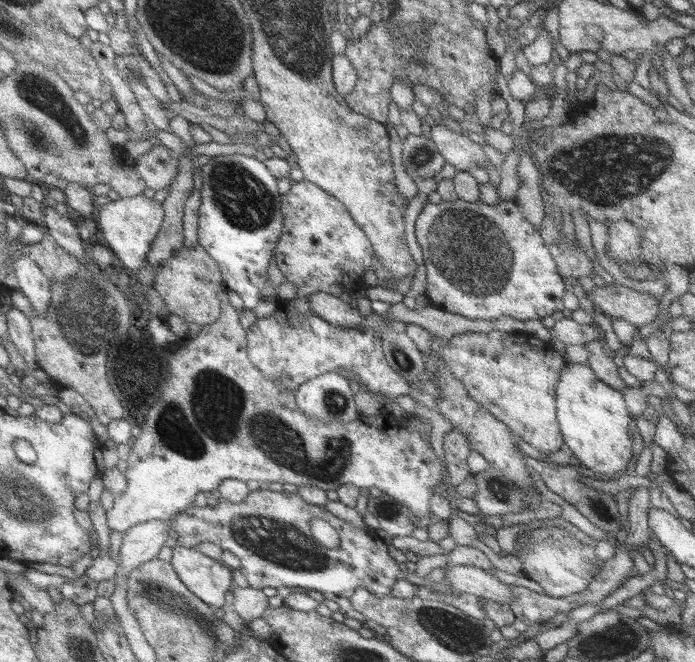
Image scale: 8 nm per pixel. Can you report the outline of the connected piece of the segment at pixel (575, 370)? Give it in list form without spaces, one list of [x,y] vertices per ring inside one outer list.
[[[566,362],[556,385],[556,396],[556,418],[562,438],[580,463],[593,470],[596,474],[595,478],[601,474],[601,478],[606,481],[612,480],[611,477],[618,478],[614,476],[616,472],[619,472],[618,476],[622,476],[623,471],[630,472],[638,451],[633,447],[633,438],[628,428],[633,418],[628,412],[623,391],[602,382],[586,363]]]

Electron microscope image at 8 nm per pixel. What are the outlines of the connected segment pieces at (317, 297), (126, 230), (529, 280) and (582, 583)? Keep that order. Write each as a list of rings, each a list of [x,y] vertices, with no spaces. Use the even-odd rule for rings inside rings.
[[[328,292],[314,294],[310,305],[318,317],[340,328],[355,328],[364,319],[351,304]]]
[[[145,195],[123,198],[116,202],[104,200],[99,218],[102,233],[119,259],[131,269],[147,267],[150,252],[165,226],[165,207]]]
[[[442,201],[440,204],[432,204],[427,202],[423,207],[422,212],[416,220],[416,237],[422,248],[424,264],[426,266],[426,292],[425,296],[430,300],[431,307],[435,307],[445,312],[460,314],[469,320],[499,320],[502,316],[510,316],[513,320],[542,320],[545,317],[551,316],[555,311],[563,311],[562,300],[566,290],[564,289],[564,280],[562,275],[556,268],[556,263],[550,254],[549,247],[545,245],[541,238],[539,230],[537,230],[528,220],[526,220],[520,206],[517,206],[516,201],[499,201],[494,206],[489,206],[482,201],[462,201],[454,202]]]
[[[543,527],[524,531],[514,536],[514,554],[522,563],[527,577],[540,586],[546,595],[564,598],[569,594],[582,592],[600,569],[604,560],[596,556],[593,544],[586,545],[573,535],[558,527]]]

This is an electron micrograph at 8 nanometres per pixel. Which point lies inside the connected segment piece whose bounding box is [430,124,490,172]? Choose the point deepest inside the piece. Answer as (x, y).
(458, 150)

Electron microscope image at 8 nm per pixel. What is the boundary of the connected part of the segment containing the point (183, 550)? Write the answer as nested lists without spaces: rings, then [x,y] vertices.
[[[180,544],[173,549],[171,561],[194,594],[214,608],[223,608],[228,592],[236,587],[233,568],[202,553],[199,548],[191,549]]]

